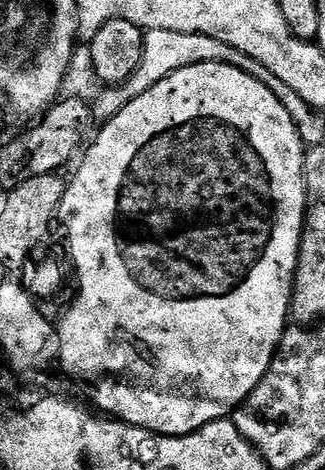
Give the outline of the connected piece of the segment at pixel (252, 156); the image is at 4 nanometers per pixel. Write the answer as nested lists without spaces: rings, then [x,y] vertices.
[[[196,63],[192,67],[184,67],[180,71],[168,75],[168,79],[160,79],[160,83],[156,83],[156,87],[152,87],[152,91],[144,91],[144,95],[132,99],[132,103],[128,103],[128,107],[124,107],[124,111],[120,111],[120,115],[116,115],[112,120],[105,122],[99,129],[102,130],[99,131],[98,138],[96,138],[96,133],[93,140],[89,142],[80,167],[73,170],[66,187],[66,194],[62,200],[61,212],[63,214],[70,213],[71,219],[78,221],[70,229],[70,257],[74,260],[75,267],[78,268],[79,289],[74,306],[63,315],[62,322],[57,322],[56,325],[57,356],[60,358],[60,365],[62,361],[63,371],[72,380],[79,381],[86,388],[87,395],[102,408],[99,410],[103,414],[113,415],[119,421],[126,421],[129,425],[135,425],[165,437],[179,437],[180,435],[195,433],[197,429],[204,427],[208,423],[229,418],[234,410],[249,397],[252,390],[260,383],[260,379],[264,379],[264,375],[274,358],[274,353],[278,349],[280,339],[288,328],[290,298],[294,292],[294,272],[298,266],[298,248],[302,238],[302,223],[306,219],[304,159],[306,158],[307,146],[302,143],[302,136],[296,127],[294,117],[286,110],[284,103],[280,103],[280,99],[276,99],[276,95],[272,95],[272,91],[268,91],[268,87],[264,87],[264,83],[260,83],[260,79],[252,79],[252,75],[224,63]]]

